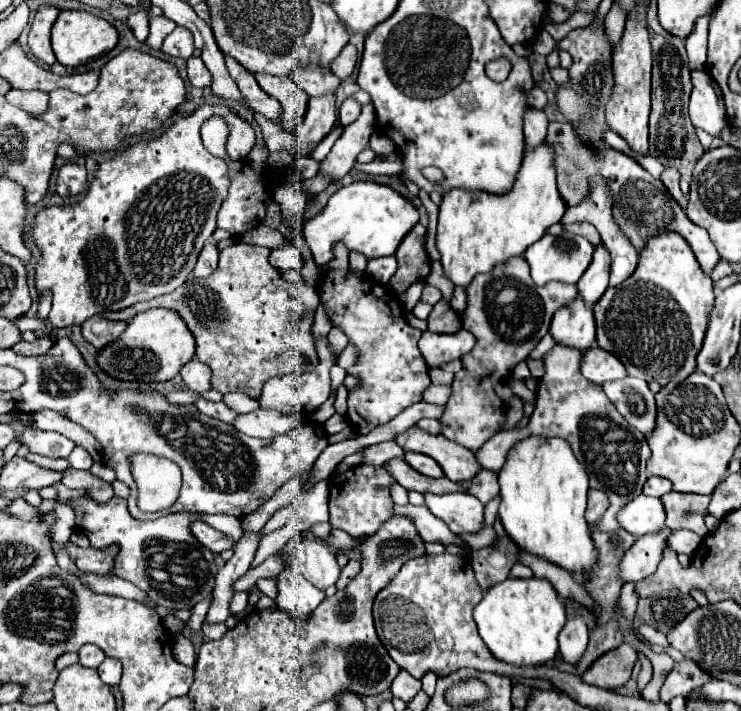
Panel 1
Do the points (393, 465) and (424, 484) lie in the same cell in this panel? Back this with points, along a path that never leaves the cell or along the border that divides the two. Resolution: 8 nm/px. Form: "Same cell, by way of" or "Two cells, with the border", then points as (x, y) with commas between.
Same cell, by way of (408, 480)

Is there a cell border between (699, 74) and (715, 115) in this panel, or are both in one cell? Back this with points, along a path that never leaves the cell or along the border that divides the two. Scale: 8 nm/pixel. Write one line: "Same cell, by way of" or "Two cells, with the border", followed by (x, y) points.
Same cell, by way of (708, 95)

